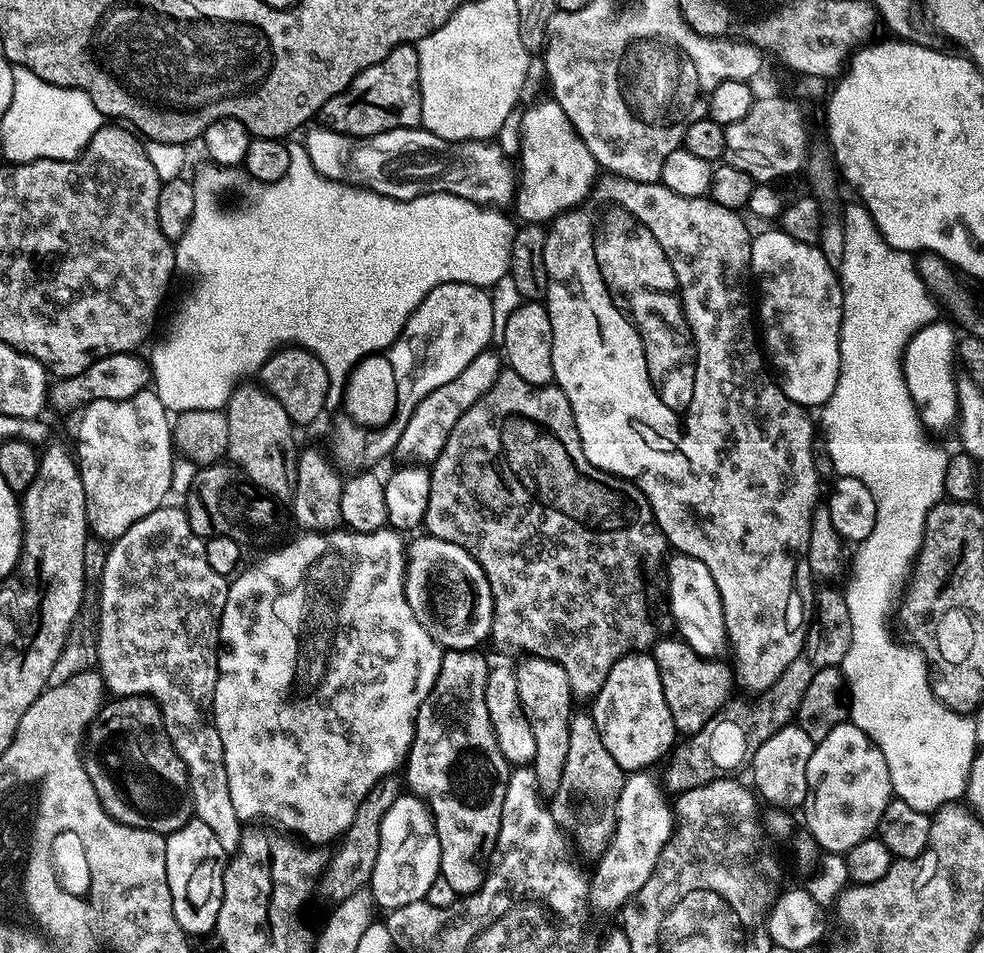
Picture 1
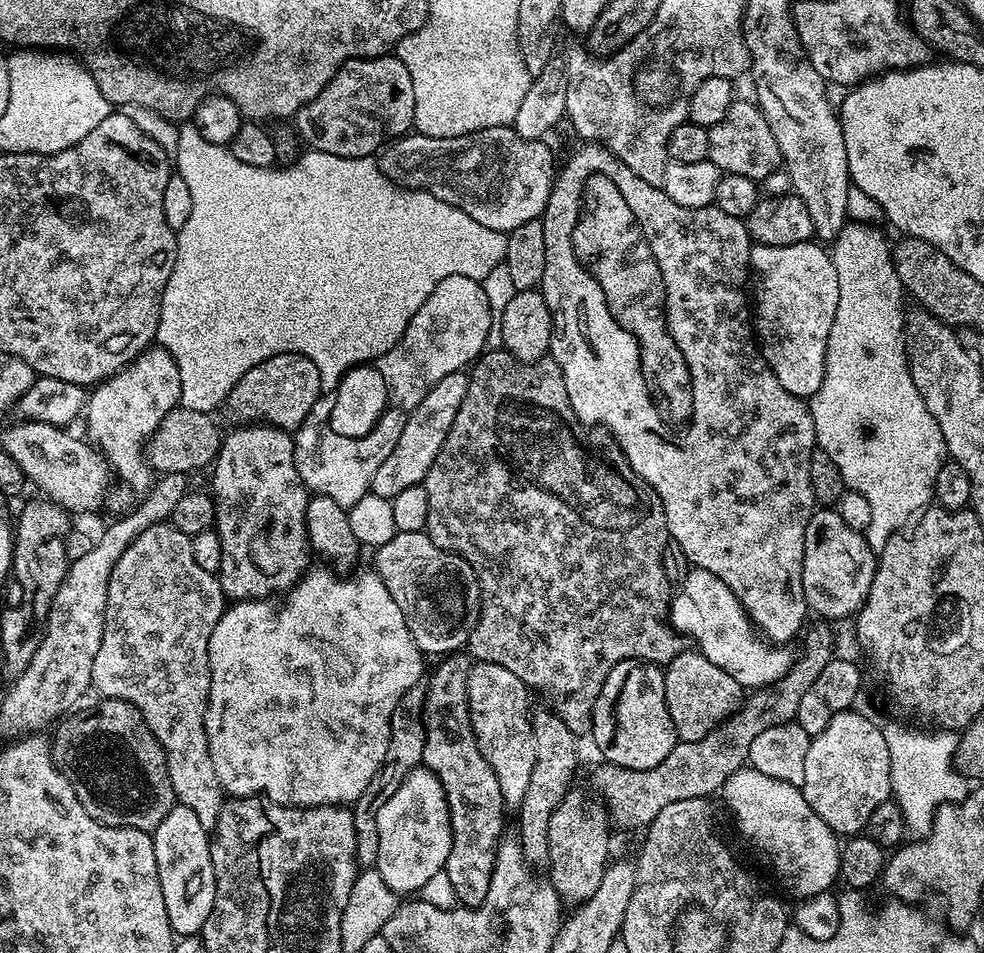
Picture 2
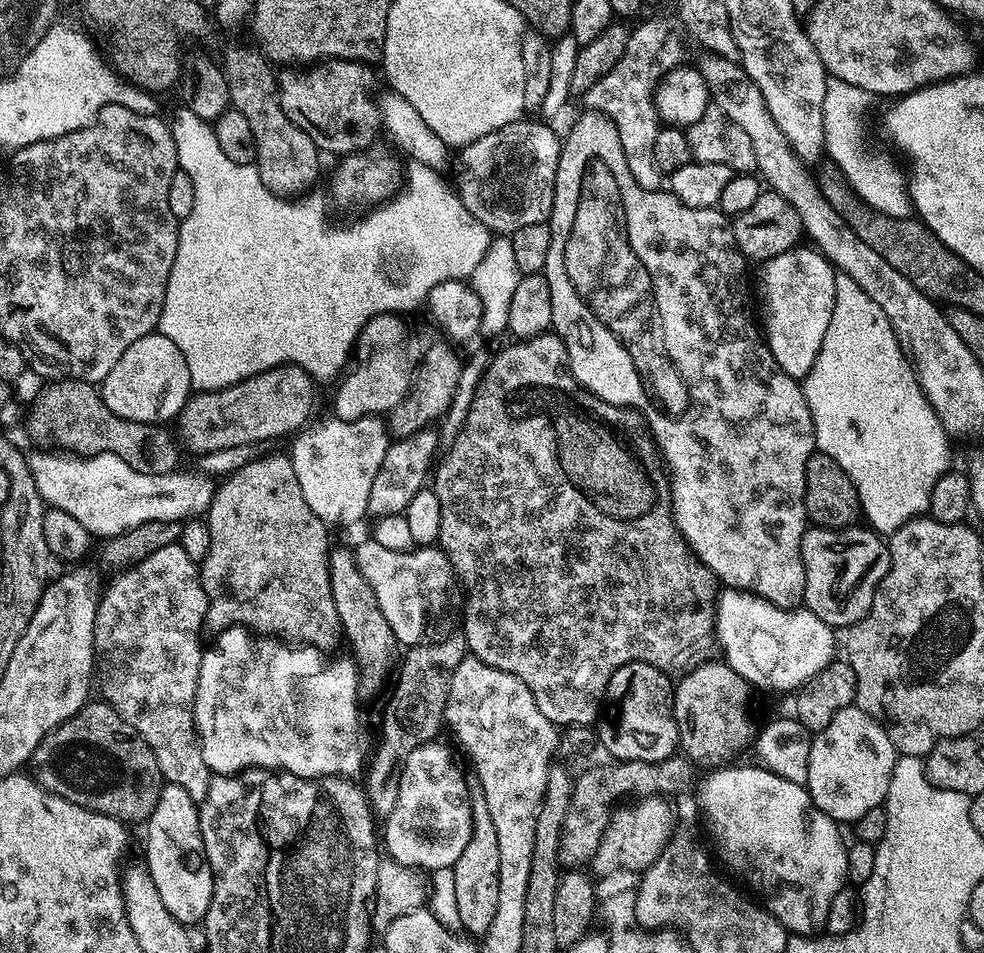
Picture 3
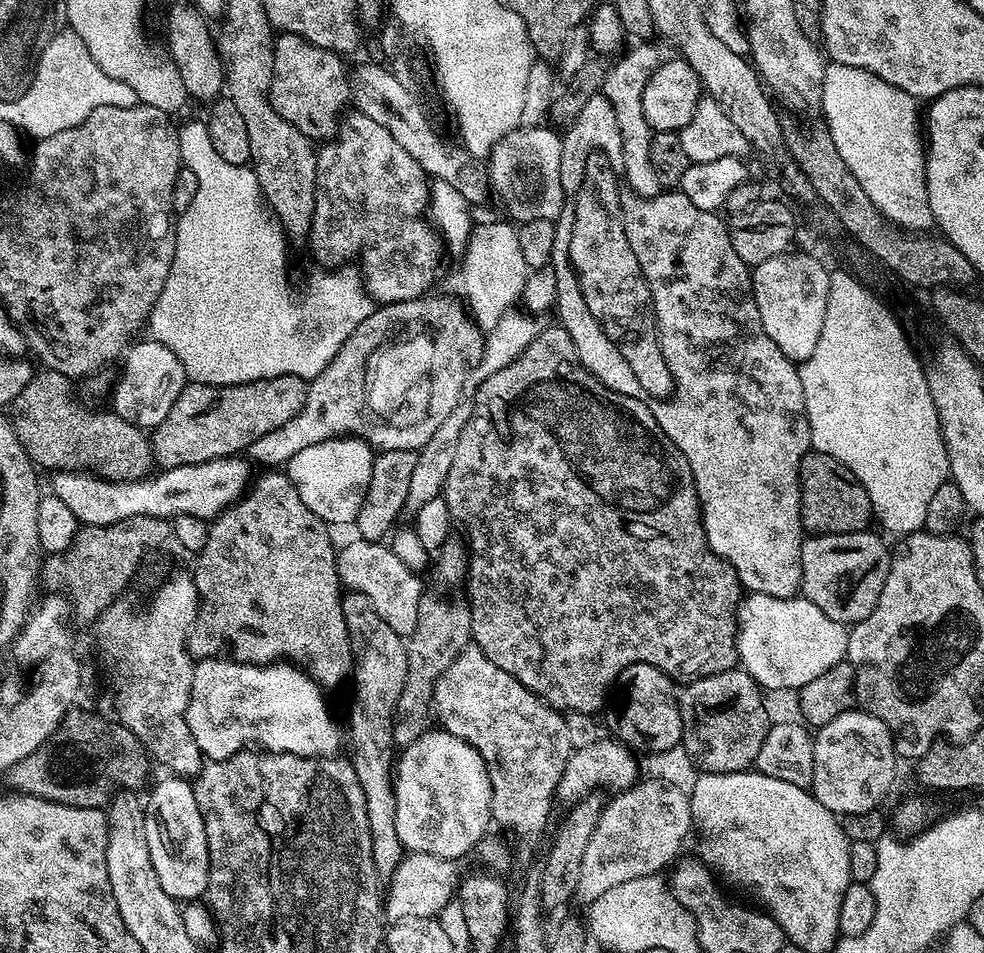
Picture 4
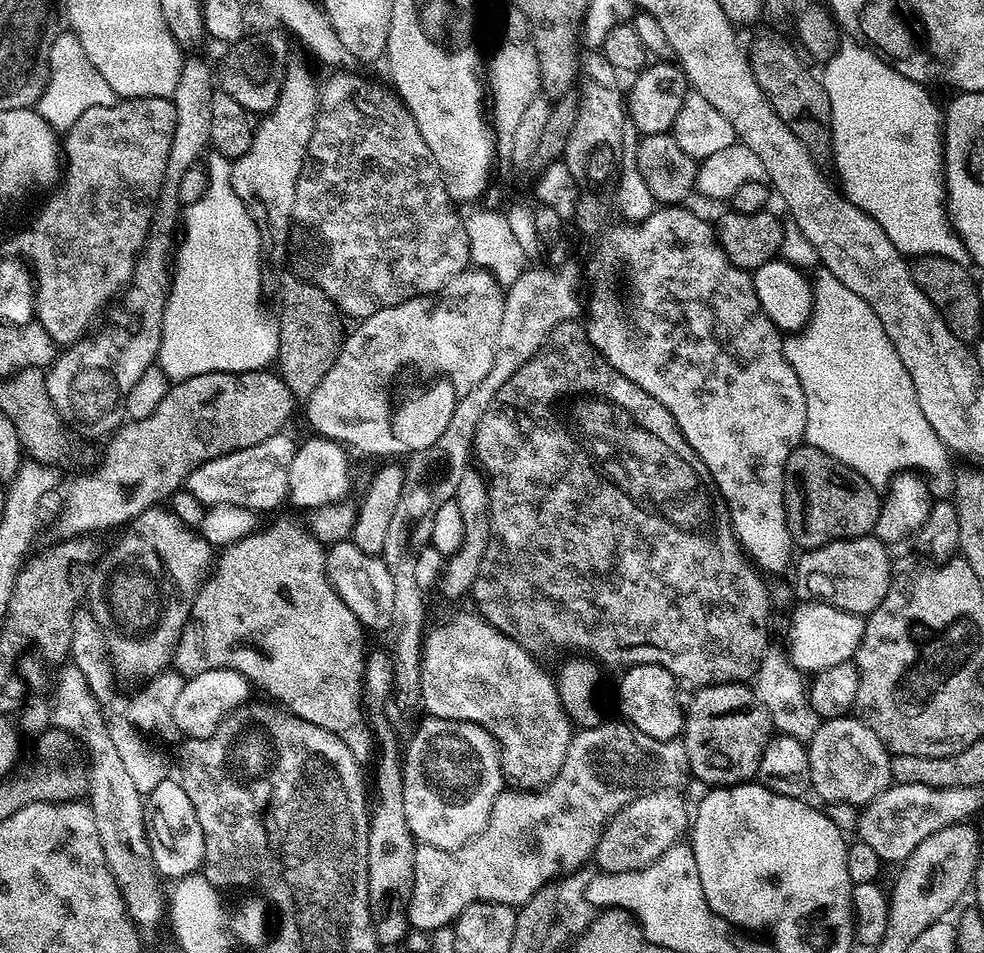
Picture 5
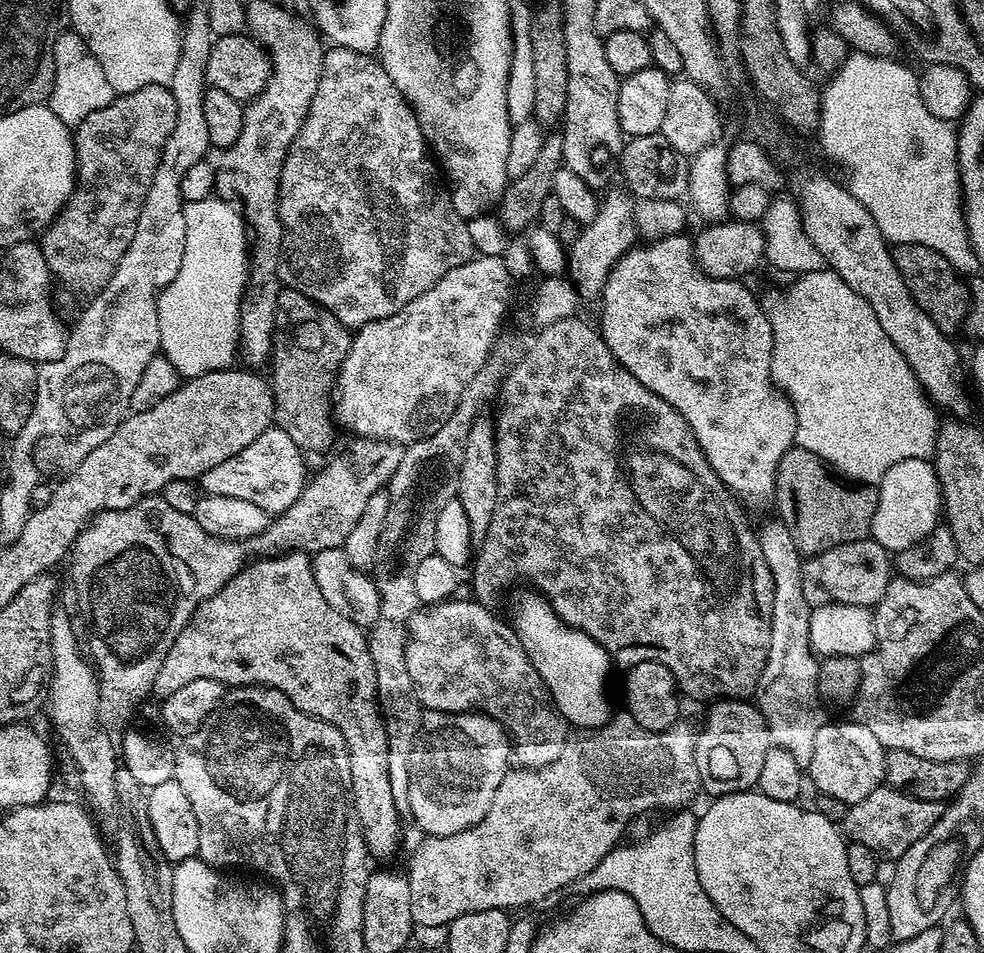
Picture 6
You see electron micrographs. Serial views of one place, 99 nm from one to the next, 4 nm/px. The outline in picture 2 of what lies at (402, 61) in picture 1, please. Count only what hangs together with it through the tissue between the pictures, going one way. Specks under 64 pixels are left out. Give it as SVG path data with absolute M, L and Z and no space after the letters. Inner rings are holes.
M384 54L379 58L357 58L348 61L306 106L296 111L294 125L300 131L309 149L338 154L342 158L358 158L372 156L385 147L386 141L392 142L397 138L411 133L414 128L414 82L410 78L410 70L395 54Z

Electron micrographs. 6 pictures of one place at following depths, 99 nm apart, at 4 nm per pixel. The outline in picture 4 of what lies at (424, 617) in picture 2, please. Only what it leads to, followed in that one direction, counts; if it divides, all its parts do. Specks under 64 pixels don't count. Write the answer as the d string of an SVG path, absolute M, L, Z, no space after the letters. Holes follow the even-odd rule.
M352 538L345 548L336 554L336 572L345 589L361 592L370 600L374 610L401 638L411 636L418 622L418 602L422 591L420 576L412 572L393 554L391 547L384 542L373 542Z

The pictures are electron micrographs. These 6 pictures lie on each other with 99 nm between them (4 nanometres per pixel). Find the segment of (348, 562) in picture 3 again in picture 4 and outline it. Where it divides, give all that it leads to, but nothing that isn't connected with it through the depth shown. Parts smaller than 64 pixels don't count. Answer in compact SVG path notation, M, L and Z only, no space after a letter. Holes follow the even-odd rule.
M351 590L343 593L340 601L342 618L346 618L346 634L350 638L352 651L352 675L356 680L356 693L352 696L352 709L348 712L346 736L352 739L350 763L354 774L358 774L358 786L366 794L366 818L372 843L372 858L377 877L391 877L392 871L406 854L401 847L396 827L396 789L394 787L394 726L392 716L396 713L398 697L406 682L405 641L374 610L374 606L361 592Z

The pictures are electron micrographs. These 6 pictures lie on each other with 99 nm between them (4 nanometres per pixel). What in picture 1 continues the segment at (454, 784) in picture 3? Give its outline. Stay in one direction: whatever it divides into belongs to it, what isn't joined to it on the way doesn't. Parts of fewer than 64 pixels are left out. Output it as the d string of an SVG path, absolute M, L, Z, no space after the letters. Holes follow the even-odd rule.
M401 794L386 810L378 842L378 862L370 891L377 909L391 910L425 899L430 884L440 875L440 843L428 805L419 796Z

